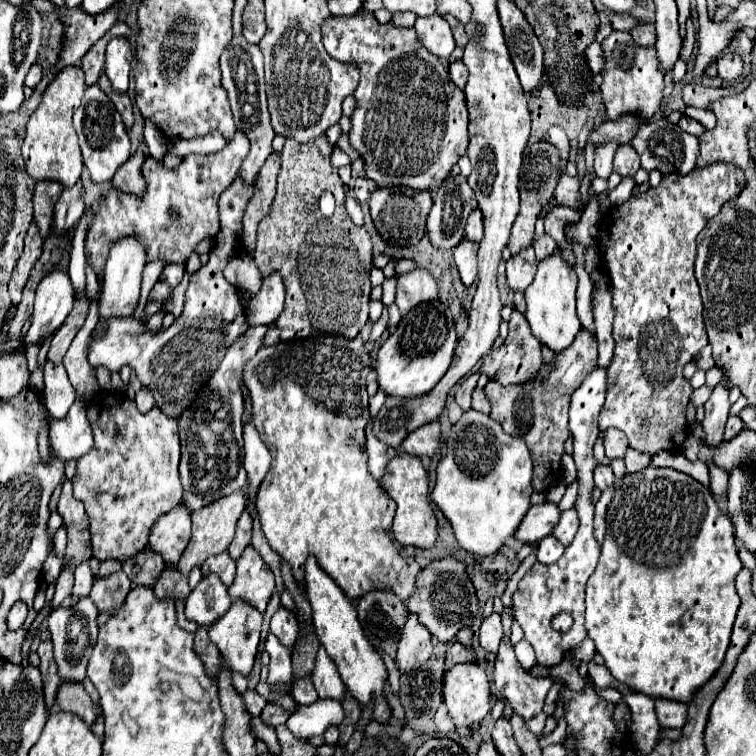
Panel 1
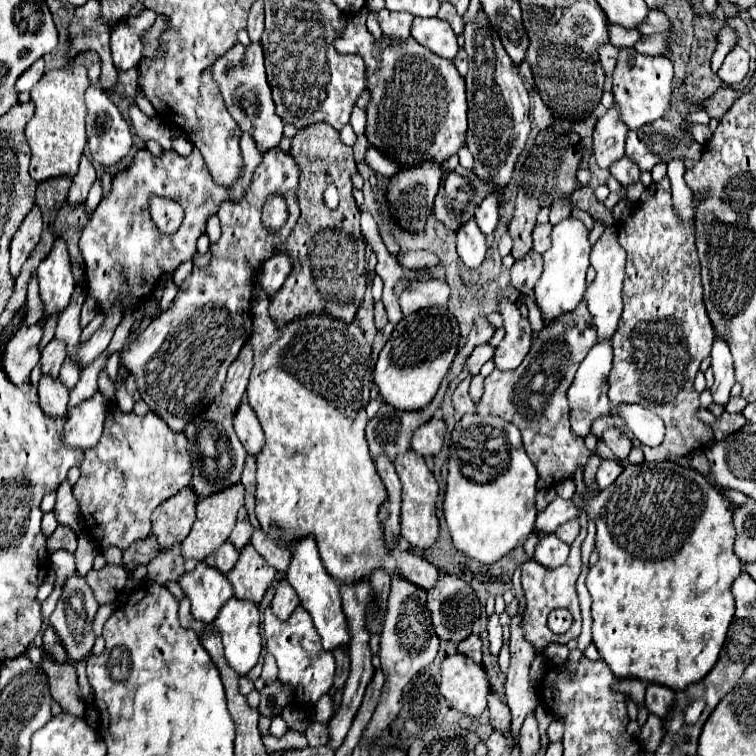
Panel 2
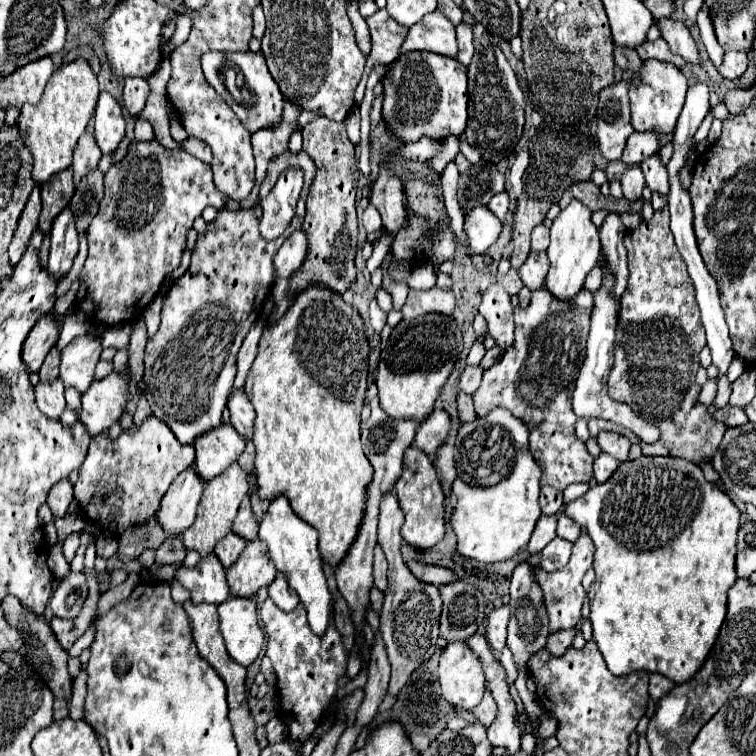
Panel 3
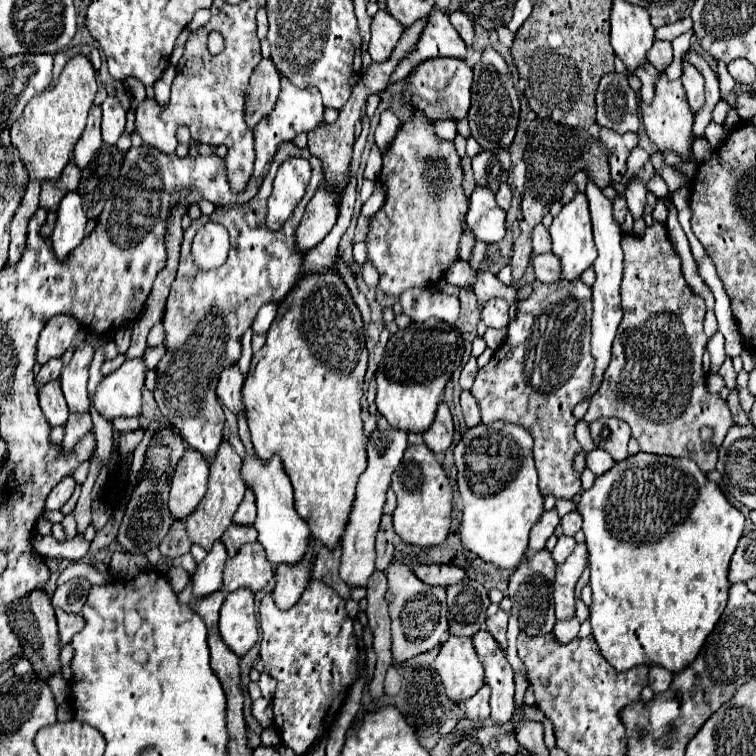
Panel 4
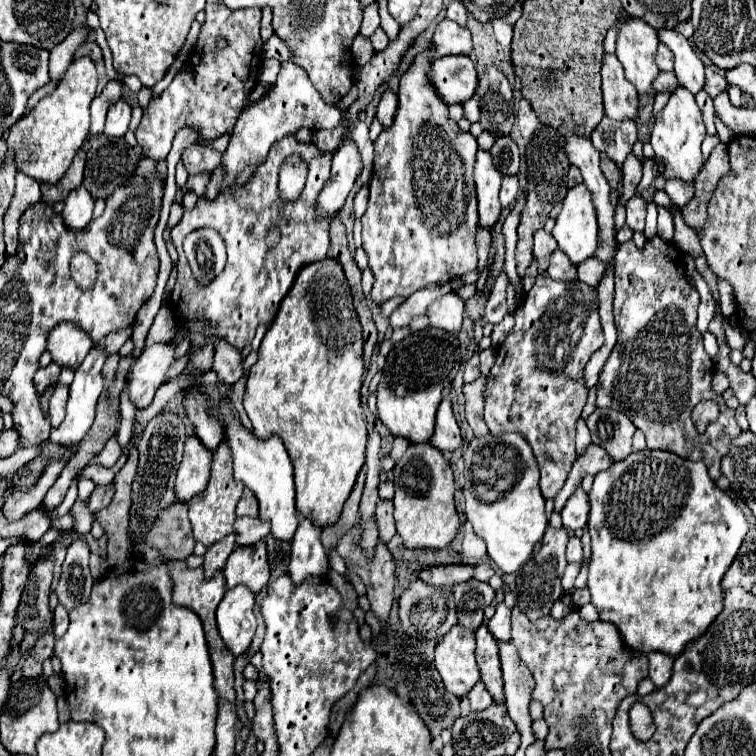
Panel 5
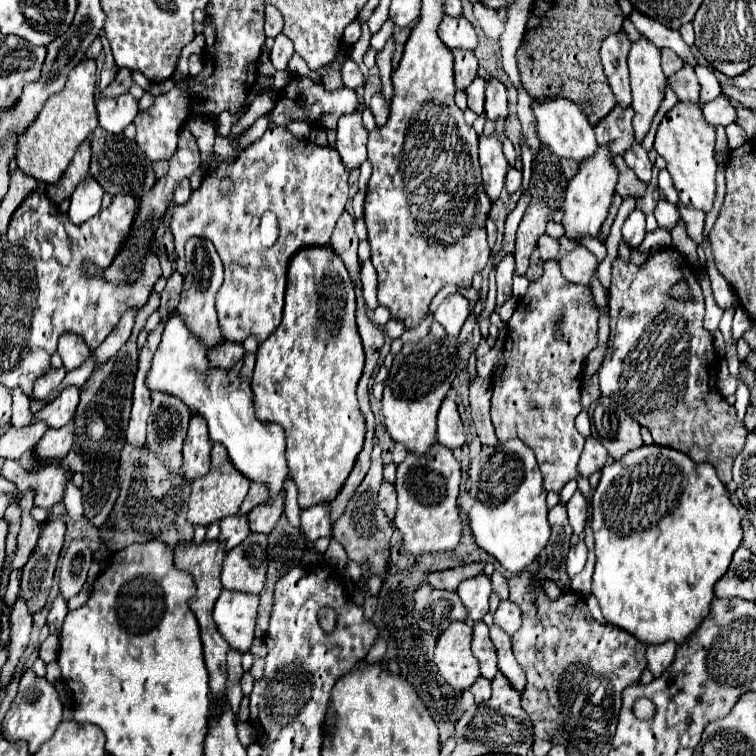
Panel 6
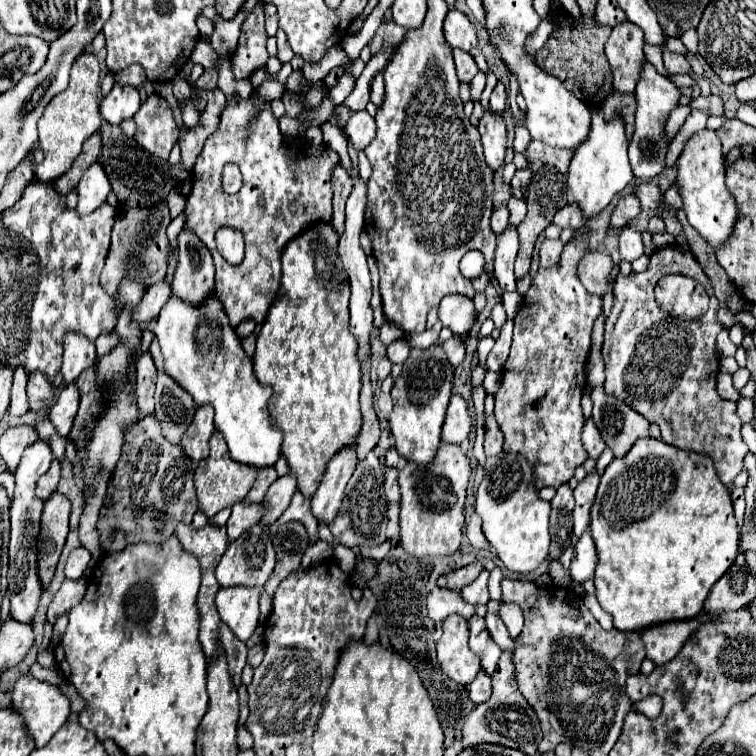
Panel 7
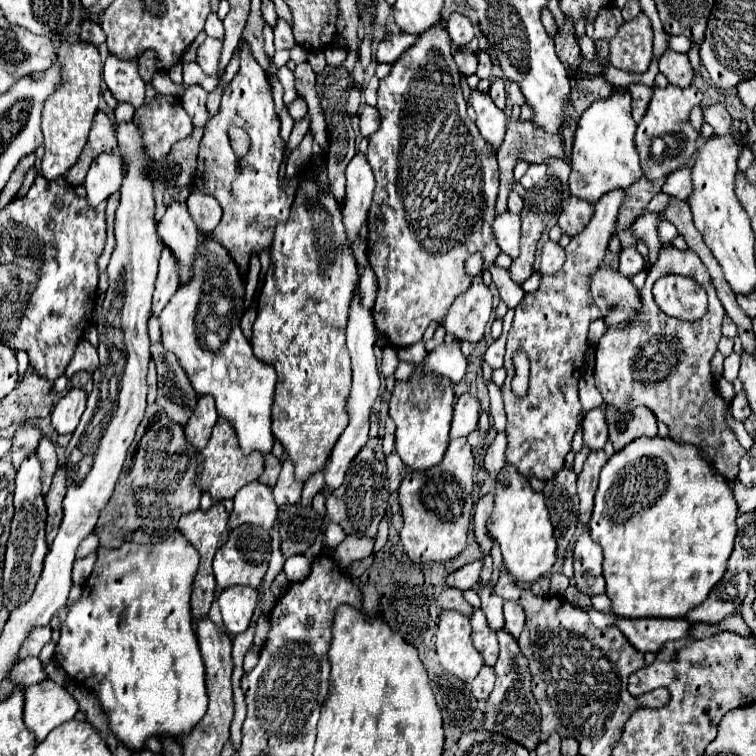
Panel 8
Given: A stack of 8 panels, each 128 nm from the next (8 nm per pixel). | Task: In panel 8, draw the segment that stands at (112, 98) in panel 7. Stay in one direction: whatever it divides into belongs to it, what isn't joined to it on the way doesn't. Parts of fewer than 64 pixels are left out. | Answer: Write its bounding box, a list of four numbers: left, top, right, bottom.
[104,54,144,108]

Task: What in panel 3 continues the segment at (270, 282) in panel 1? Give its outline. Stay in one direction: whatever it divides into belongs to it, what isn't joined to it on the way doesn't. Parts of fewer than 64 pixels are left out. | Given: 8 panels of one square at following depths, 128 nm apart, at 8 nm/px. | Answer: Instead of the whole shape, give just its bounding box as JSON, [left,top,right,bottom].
[276,228,308,278]

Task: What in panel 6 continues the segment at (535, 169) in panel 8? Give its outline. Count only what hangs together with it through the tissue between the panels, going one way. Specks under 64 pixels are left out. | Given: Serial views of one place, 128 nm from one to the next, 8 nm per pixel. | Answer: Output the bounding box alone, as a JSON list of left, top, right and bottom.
[506,168,522,194]

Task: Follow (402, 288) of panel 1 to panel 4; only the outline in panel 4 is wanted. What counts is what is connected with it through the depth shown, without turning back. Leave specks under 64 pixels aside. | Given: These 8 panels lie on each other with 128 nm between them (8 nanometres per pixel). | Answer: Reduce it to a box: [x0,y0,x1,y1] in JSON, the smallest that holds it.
[400,288,460,324]

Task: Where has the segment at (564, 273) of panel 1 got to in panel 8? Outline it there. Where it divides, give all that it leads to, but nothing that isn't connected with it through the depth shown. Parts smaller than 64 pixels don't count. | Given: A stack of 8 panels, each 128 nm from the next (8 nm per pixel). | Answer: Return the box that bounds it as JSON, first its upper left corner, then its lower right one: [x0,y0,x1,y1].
[570,88,644,202]

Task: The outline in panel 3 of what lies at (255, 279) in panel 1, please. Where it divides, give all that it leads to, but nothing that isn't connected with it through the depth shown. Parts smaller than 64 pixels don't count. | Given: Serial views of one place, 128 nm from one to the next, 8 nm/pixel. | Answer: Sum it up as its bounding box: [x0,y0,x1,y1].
[244,284,458,586]

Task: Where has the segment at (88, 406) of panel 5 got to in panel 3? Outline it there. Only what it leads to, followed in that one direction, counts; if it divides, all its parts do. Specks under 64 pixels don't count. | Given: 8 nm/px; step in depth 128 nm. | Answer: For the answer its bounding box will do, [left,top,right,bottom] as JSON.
[60,336,102,394]

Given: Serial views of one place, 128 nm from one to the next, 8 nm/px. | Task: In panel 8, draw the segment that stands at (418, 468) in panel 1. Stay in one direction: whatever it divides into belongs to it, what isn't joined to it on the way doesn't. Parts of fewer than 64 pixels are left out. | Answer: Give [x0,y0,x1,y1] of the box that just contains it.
[398,438,474,562]

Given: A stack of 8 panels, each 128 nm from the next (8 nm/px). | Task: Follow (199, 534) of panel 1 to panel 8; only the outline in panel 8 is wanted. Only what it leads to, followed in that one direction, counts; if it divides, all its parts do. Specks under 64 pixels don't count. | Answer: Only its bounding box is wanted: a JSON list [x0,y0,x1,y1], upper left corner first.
[196,418,264,502]

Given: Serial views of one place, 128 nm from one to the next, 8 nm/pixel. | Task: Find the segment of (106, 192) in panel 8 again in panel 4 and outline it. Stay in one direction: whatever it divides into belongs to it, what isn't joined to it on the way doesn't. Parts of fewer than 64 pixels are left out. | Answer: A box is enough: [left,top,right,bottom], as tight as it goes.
[52,192,88,260]

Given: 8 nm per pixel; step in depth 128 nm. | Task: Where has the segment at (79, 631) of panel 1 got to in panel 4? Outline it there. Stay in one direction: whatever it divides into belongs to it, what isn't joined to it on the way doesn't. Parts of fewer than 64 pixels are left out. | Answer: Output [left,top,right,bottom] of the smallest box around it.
[52,578,92,612]

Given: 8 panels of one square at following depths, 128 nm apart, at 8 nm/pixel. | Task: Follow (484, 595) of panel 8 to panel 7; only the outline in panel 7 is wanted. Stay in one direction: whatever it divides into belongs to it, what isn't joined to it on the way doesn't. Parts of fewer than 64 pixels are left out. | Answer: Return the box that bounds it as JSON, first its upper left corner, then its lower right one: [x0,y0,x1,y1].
[486,600,514,650]

